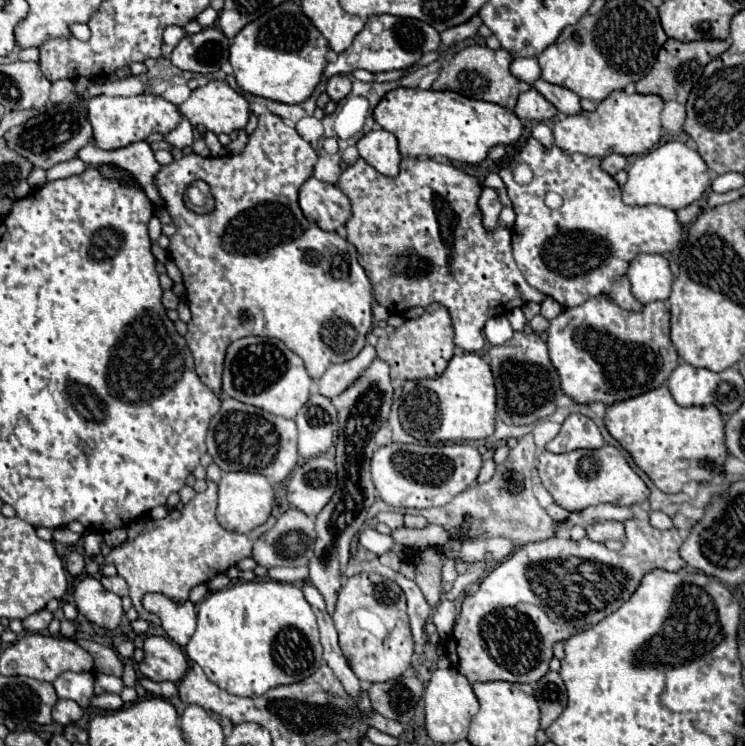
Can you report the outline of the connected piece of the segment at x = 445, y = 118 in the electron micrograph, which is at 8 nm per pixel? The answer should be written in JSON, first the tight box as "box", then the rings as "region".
{"box":[374,88,524,164],"region":[[[396,88],[388,92],[374,108],[374,120],[400,142],[402,156],[444,156],[448,160],[478,164],[488,156],[488,150],[502,144],[514,144],[524,132],[522,120],[492,102],[472,100],[456,92]]]}

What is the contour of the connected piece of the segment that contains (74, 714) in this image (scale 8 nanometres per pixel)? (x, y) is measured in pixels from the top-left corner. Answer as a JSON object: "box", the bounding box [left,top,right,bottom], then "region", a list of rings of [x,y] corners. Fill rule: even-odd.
{"box":[52,700,82,726],"region":[[[58,700],[52,708],[52,718],[56,724],[68,726],[82,718],[82,708],[74,700]]]}

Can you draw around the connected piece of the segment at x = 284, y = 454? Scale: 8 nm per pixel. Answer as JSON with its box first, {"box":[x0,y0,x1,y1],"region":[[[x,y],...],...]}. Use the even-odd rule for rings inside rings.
{"box":[206,398,298,484],"region":[[[224,398],[220,412],[210,422],[206,446],[208,446],[208,454],[224,472],[232,472],[232,470],[256,472],[278,484],[284,482],[294,470],[294,466],[298,464],[296,438],[298,432],[294,420],[274,416],[262,408],[232,398]]]}

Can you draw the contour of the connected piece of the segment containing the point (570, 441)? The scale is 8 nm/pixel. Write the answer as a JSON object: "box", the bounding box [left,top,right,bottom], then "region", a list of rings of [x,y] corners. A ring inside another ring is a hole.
{"box":[546,414,604,454],"region":[[[570,414],[566,418],[566,422],[562,424],[560,434],[546,444],[546,450],[556,452],[556,454],[564,454],[564,452],[572,452],[578,448],[586,448],[586,450],[596,450],[604,446],[604,438],[598,430],[598,426],[582,414]]]}

